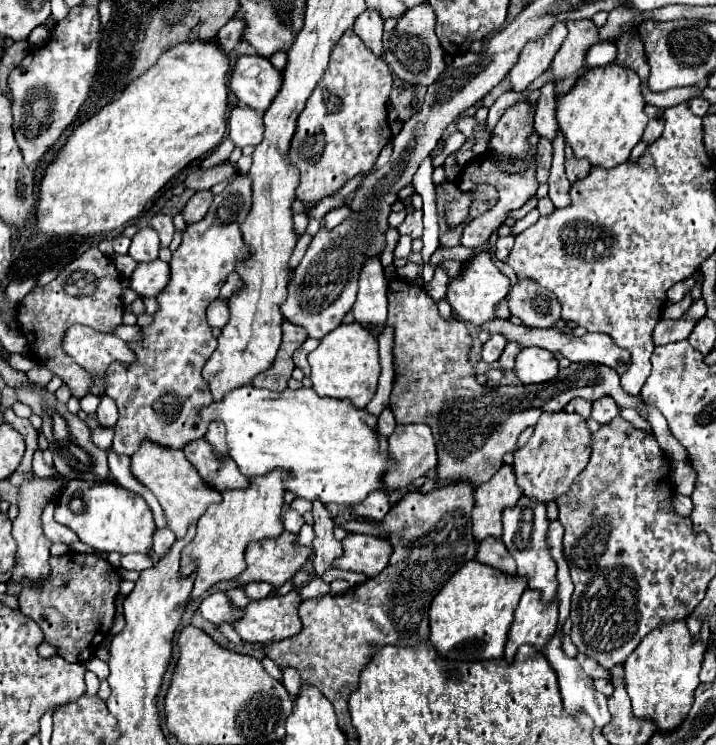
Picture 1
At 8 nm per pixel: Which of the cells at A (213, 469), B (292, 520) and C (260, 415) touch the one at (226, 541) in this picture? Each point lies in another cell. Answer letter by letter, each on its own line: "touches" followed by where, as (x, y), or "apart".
A: touches (237, 489)
B: touches (281, 521)
C: touches (271, 471)

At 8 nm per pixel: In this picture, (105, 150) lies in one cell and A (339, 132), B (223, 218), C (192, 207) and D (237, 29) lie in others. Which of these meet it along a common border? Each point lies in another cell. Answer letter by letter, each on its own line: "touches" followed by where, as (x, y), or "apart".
A: apart
B: apart
C: apart
D: touches (222, 48)

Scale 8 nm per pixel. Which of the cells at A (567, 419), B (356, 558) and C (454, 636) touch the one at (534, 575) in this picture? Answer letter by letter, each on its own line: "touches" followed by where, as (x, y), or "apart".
A: touches (534, 498)
B: apart
C: touches (523, 580)

